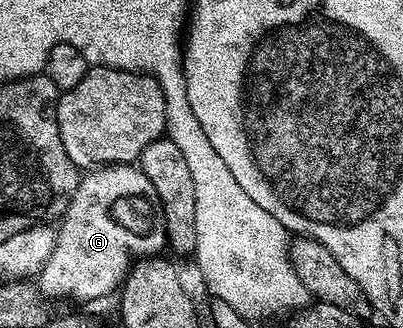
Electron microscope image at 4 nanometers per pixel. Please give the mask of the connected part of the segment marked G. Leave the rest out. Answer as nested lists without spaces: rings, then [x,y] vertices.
[[[112,163],[109,167],[87,170],[78,180],[78,188],[56,227],[56,245],[52,257],[36,276],[38,287],[51,301],[75,299],[78,303],[90,303],[102,299],[121,288],[130,273],[132,264],[139,257],[154,257],[161,247],[165,248],[166,226],[162,220],[162,209],[158,206],[152,181],[134,163]]]

